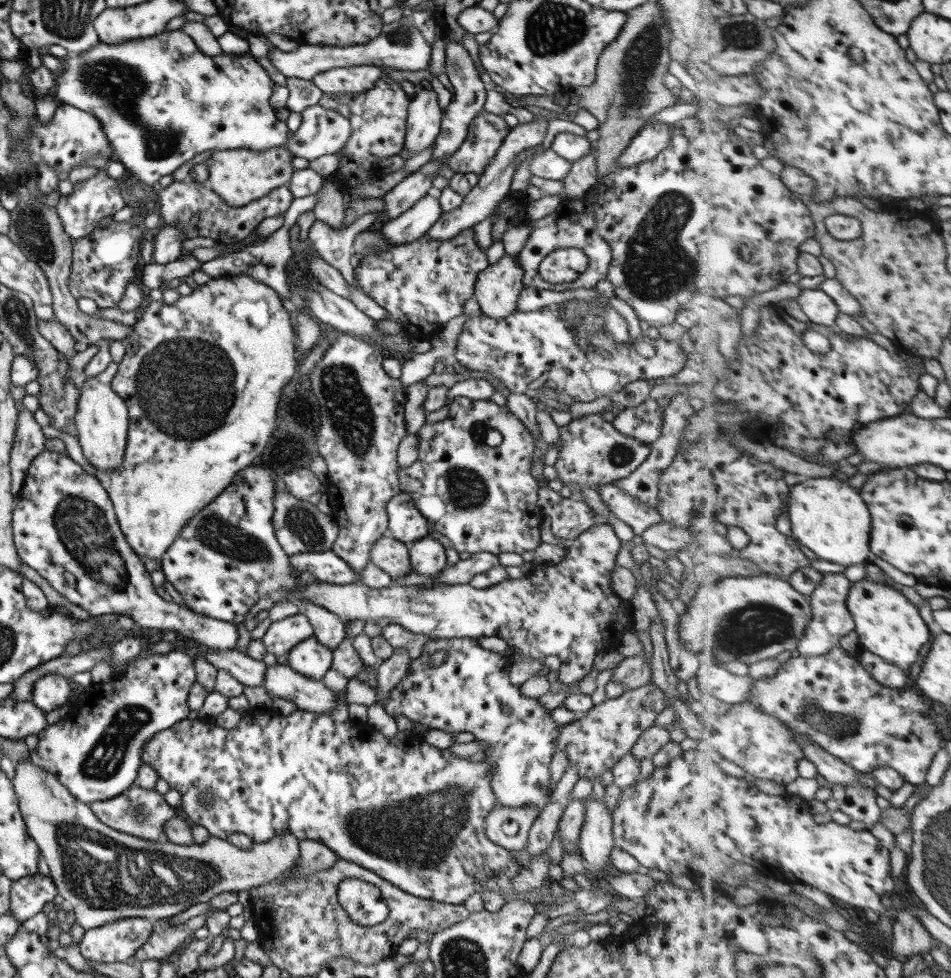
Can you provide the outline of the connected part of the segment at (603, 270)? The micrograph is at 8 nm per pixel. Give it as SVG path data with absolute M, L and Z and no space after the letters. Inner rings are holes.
M564 199L556 212L532 222L530 237L526 239L526 246L517 254L518 264L522 266L524 273L524 288L538 288L540 290L576 290L576 288L593 288L599 280L606 278L610 261L612 261L612 250L610 245L604 240L596 230L593 208L585 206L581 201L574 199ZM560 248L580 248L588 257L588 268L582 272L576 280L564 282L562 284L552 284L542 280L538 267L542 259L550 252Z

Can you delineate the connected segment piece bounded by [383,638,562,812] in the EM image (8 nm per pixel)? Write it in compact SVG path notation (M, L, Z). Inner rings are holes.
M432 639L410 668L409 678L403 678L387 695L387 700L383 702L384 710L394 717L406 716L414 722L420 722L428 729L444 730L448 733L471 732L474 741L484 745L482 761L488 761L494 767L490 785L494 789L499 806L532 806L538 807L542 812L552 794L549 766L555 753L556 737L560 735L562 726L550 718L550 710L542 707L540 700L521 696L519 688L511 684L511 657L484 649L477 639ZM438 650L448 653L446 661L435 669L428 669L430 656Z

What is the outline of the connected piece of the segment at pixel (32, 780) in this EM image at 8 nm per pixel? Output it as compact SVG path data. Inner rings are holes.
M22 759L15 766L12 782L29 836L41 850L50 869L49 876L56 884L58 894L64 898L65 907L74 910L76 922L85 930L124 918L140 917L154 922L173 918L192 904L209 902L220 892L238 892L245 897L250 888L272 882L282 872L300 862L299 841L289 833L266 842L252 842L248 849L238 848L227 839L214 837L201 844L184 846L123 834L103 824L89 804L76 799L56 779L56 775L35 765L32 759Z

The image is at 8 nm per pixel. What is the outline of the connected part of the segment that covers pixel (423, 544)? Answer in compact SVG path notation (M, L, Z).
M430 534L410 544L409 558L411 572L422 576L440 573L447 566L445 548Z

